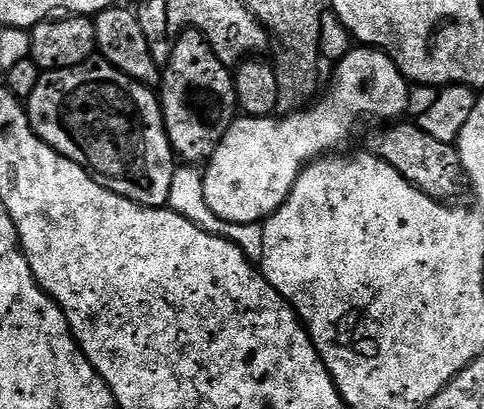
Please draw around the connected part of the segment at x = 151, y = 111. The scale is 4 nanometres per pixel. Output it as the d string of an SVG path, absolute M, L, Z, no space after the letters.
M104 60L98 63L98 66L86 64L42 73L35 92L27 100L29 123L33 131L63 157L84 164L102 179L110 178L105 180L112 183L118 194L143 206L168 207L179 162L169 142L169 133L165 131L162 99L158 95L156 98L146 83L136 82L131 76L116 70L111 63Z

